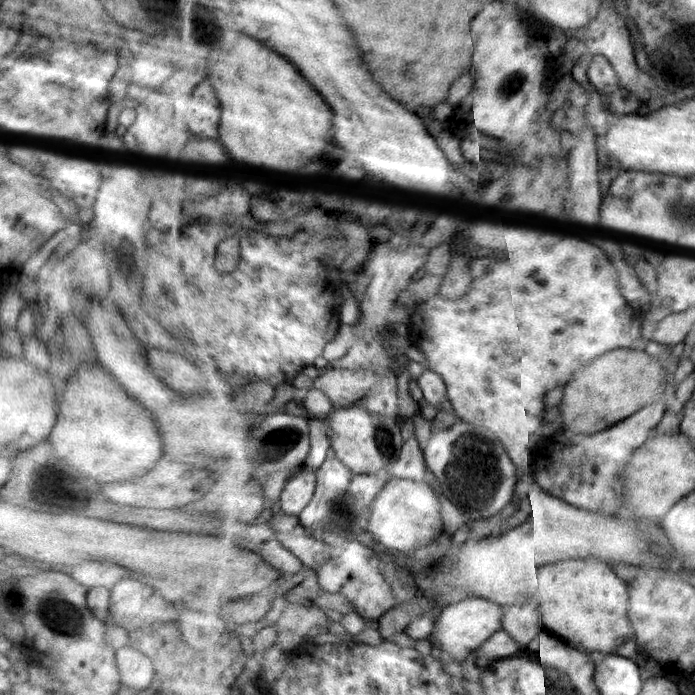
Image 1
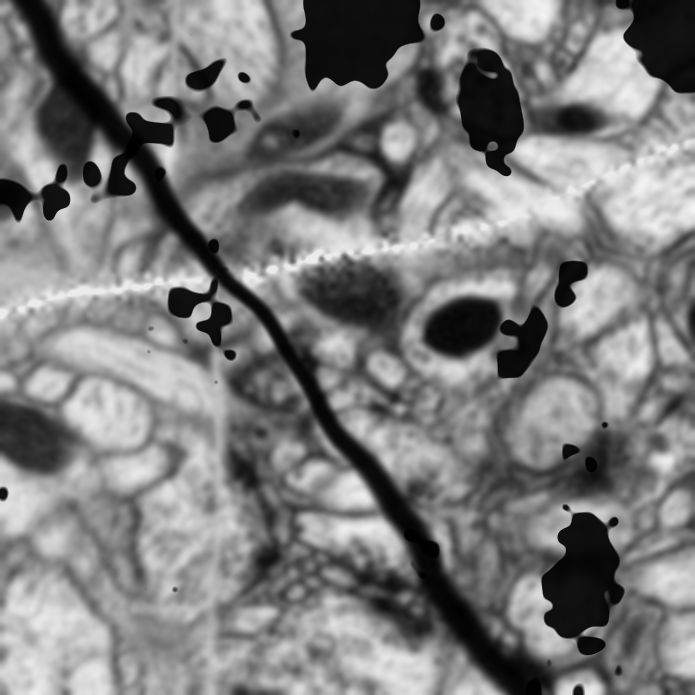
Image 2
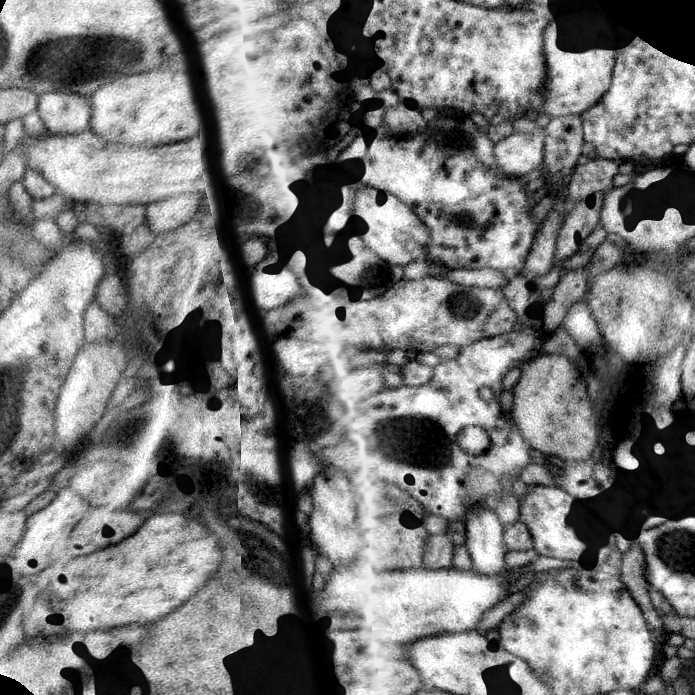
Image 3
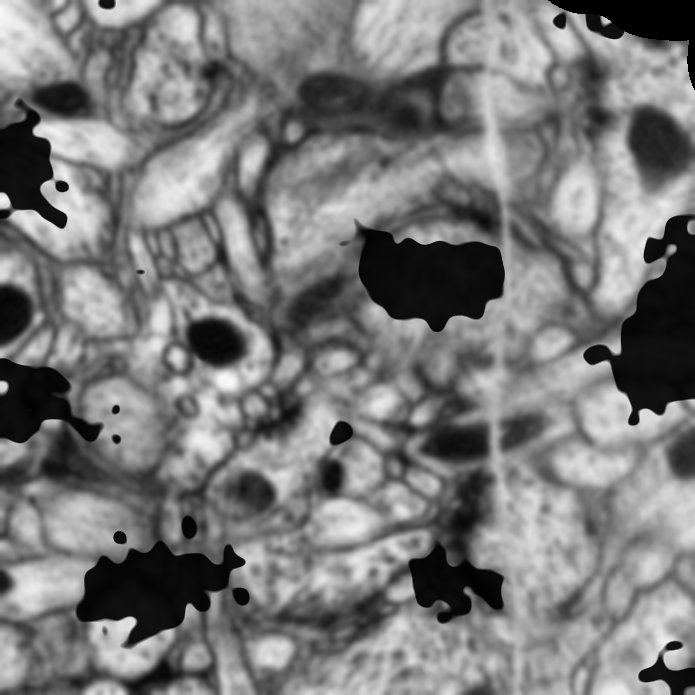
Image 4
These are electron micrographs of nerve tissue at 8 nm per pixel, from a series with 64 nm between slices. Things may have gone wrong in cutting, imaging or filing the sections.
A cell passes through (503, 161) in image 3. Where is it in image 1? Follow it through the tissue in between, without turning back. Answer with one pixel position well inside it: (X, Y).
(461, 628)

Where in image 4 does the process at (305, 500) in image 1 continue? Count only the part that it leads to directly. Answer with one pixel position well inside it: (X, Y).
(423, 484)

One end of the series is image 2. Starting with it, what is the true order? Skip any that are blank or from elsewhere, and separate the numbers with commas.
2, 3, 4, 1

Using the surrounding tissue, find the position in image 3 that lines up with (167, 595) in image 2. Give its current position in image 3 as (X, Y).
(264, 40)

